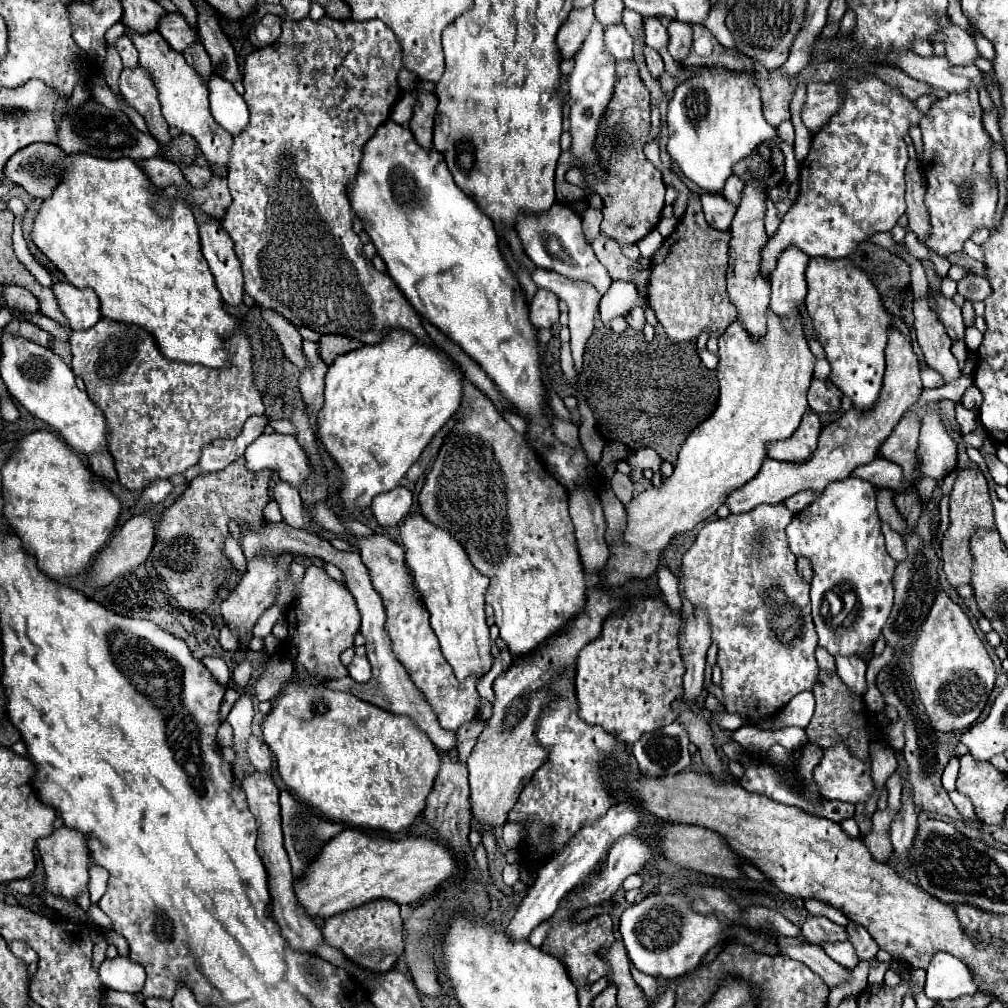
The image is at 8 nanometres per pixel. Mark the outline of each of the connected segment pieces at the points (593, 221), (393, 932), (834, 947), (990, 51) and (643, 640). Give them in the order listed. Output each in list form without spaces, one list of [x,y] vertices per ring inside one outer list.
[[[590,205],[582,215],[582,229],[588,241],[592,241],[594,235],[600,233],[600,221],[602,221],[602,209],[596,209]]]
[[[374,899],[344,913],[336,913],[324,919],[324,941],[340,949],[356,965],[374,973],[384,973],[394,967],[396,959],[404,951],[404,923],[400,919],[400,907],[390,899]]]
[[[844,941],[844,943],[822,943],[822,949],[826,951],[828,957],[832,957],[842,967],[850,967],[852,969],[858,963],[858,957],[856,957],[854,947],[852,947],[850,941]]]
[[[982,35],[974,37],[974,43],[976,43],[978,53],[980,53],[984,59],[992,61],[992,57],[994,57],[994,47],[992,47],[992,43],[990,43],[986,37],[982,37]]]
[[[652,597],[632,599],[632,609],[628,613],[614,613],[604,621],[602,637],[588,643],[576,663],[576,701],[578,715],[588,725],[600,725],[606,733],[616,737],[620,743],[632,745],[644,733],[656,731],[666,725],[664,717],[674,717],[672,701],[682,693],[682,677],[684,663],[678,651],[678,635],[680,635],[682,619],[678,613],[672,613],[664,601]]]

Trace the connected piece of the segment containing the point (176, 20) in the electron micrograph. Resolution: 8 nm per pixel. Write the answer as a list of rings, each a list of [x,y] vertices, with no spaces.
[[[168,13],[160,25],[158,25],[158,33],[170,43],[170,47],[174,47],[176,51],[184,51],[186,47],[200,43],[200,37],[196,33],[194,27],[190,27],[186,23],[186,19],[180,13]]]

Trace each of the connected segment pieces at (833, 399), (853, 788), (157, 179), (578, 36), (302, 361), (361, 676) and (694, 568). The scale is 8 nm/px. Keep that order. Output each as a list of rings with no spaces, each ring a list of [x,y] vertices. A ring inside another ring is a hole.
[[[818,377],[812,379],[812,385],[808,389],[808,405],[818,415],[836,413],[840,407],[840,399],[842,399],[842,393],[830,381],[822,381]]]
[[[842,741],[824,749],[820,763],[814,767],[814,781],[818,783],[818,787],[822,787],[822,797],[828,801],[866,803],[876,791],[874,779],[872,779],[872,763],[852,755]]]
[[[152,157],[152,159],[144,159],[138,163],[140,169],[152,179],[154,185],[158,187],[168,187],[168,185],[176,185],[178,189],[186,183],[182,177],[182,171],[178,165],[170,163],[168,159],[160,159],[160,157]]]
[[[584,7],[584,9],[572,9],[568,15],[568,21],[560,27],[556,43],[562,53],[562,59],[572,59],[574,53],[582,47],[590,27],[594,21],[594,9]]]
[[[262,307],[262,317],[268,321],[268,325],[272,327],[272,331],[276,333],[278,341],[282,343],[284,357],[290,359],[298,369],[306,367],[306,357],[302,353],[302,335],[298,333],[298,329],[286,317],[282,317],[274,309]]]
[[[354,655],[350,667],[348,667],[348,675],[358,681],[358,683],[366,683],[370,679],[370,663],[366,657],[358,657]]]
[[[758,505],[752,511],[740,513],[740,515],[728,515],[726,519],[716,519],[706,523],[694,541],[694,545],[686,551],[682,559],[682,581],[680,589],[684,589],[684,597],[690,599],[692,605],[704,607],[708,611],[710,623],[712,623],[712,641],[718,643],[718,665],[722,669],[722,693],[724,693],[724,707],[728,713],[738,713],[746,723],[758,723],[760,719],[776,715],[794,695],[798,695],[804,689],[812,689],[818,673],[818,663],[816,663],[816,647],[818,647],[818,635],[814,629],[814,621],[810,615],[810,583],[800,577],[796,571],[796,555],[788,549],[788,537],[786,537],[786,523],[792,521],[790,511],[780,505]]]

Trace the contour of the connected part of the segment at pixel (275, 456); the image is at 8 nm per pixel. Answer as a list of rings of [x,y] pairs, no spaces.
[[[260,435],[244,453],[248,471],[270,469],[278,473],[282,481],[300,487],[310,477],[310,463],[306,463],[306,453],[296,443],[292,435]]]

